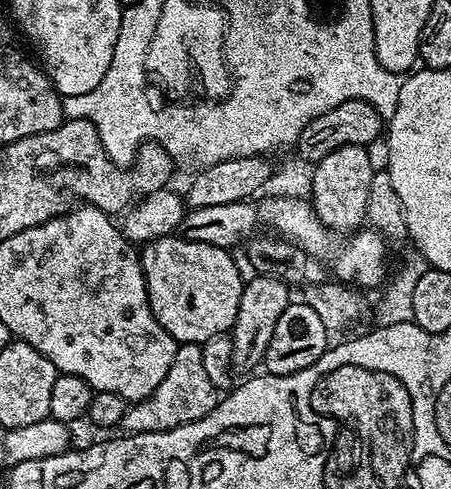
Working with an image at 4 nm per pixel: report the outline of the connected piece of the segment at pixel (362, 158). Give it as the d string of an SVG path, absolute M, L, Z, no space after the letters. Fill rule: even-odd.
M341 146L328 152L328 156L324 156L324 160L320 160L314 167L309 197L318 219L335 235L349 235L366 222L368 187L372 185L376 169L376 163L370 159L370 152L365 146Z

